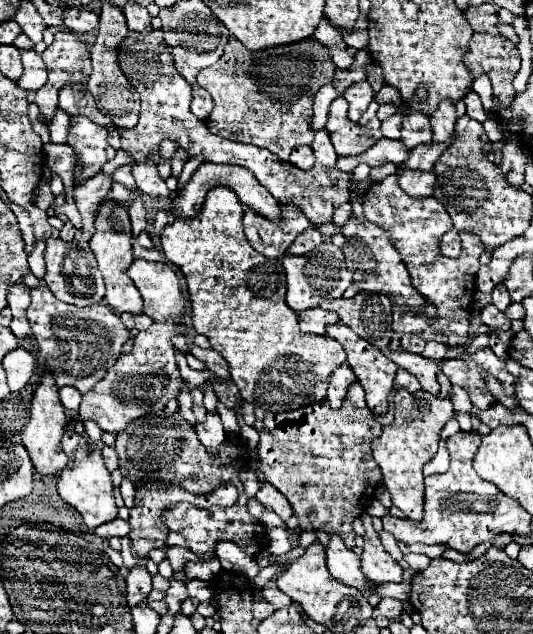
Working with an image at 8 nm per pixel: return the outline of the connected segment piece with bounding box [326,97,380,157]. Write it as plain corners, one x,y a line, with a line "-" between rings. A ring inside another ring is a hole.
338,97
332,101
326,131
332,139
336,153
342,157
360,155
366,149
370,149
372,143
376,143
380,139
380,135
374,135
372,131
368,131
362,125
352,123
348,119
348,103
344,97

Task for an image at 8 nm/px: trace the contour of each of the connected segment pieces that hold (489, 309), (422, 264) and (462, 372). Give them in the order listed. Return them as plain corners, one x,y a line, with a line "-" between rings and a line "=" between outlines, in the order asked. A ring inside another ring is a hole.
486,305
484,311
480,313
480,319
484,325
488,325
492,331
508,331
510,329
510,319
506,319
504,313
500,313
496,307
=
390,175
382,183
374,183
374,187
364,197
364,217
380,227
384,227
392,243
398,249
404,265
408,267
410,279
414,289
426,299
426,303
436,307
436,315
420,315
410,311
410,307
392,307
394,317
394,333
406,335
422,335
426,341
438,341
448,347
464,347
468,343
468,327
470,327
470,305
476,293
476,271
478,271
478,257
484,251
482,241
478,235
460,233
462,251
456,259
448,259
440,253
440,239
442,235
452,229
452,219
448,217
444,205
436,199
414,199
406,195
398,187
398,177
=
489,347
479,350
474,355
460,355
442,363
442,373
450,379
452,385
460,385
468,391
474,407
490,409
494,405
494,397
486,387
486,381
480,373
482,369
494,373
494,377
506,387
508,395
514,393
514,379
506,371
506,361
498,358

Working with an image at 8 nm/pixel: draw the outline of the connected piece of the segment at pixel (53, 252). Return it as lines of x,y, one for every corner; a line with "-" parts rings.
48,239
46,241
44,263
46,263
46,275
44,275
42,281
50,287
50,291
60,301
76,305
76,307
102,303
104,281
102,281
102,275
96,267
96,259
94,259
90,249
82,249
76,243
64,243
62,239

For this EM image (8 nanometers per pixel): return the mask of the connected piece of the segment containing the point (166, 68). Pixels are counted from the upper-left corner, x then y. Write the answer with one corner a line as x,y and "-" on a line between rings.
150,31
146,35
130,33
120,47
120,67
130,85
140,93
142,109
140,109
140,121
134,129
120,131
122,137
122,149
128,151
136,163
150,161
155,165
160,162
159,145
164,139
176,141
180,147
184,147
190,155
204,155
210,163
222,163
222,165
240,165
256,175
256,179
278,199
280,203
294,203
314,225
330,223
332,213
336,207
348,203
348,173
342,173
334,167
322,167
316,163
310,171
300,171
298,167
284,163
268,149
254,147
240,141
230,141
218,135
212,135
204,121
194,117
190,113
190,101
192,101
192,87
188,81
184,81
174,63
170,49
162,41
162,31

